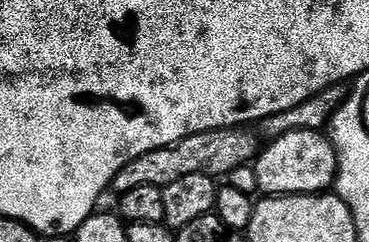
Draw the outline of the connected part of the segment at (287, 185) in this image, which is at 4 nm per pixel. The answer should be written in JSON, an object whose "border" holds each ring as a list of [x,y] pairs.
{"border":[[[319,130],[294,131],[271,140],[267,146],[254,163],[258,185],[265,196],[318,195],[335,184],[336,150],[327,134]]]}

